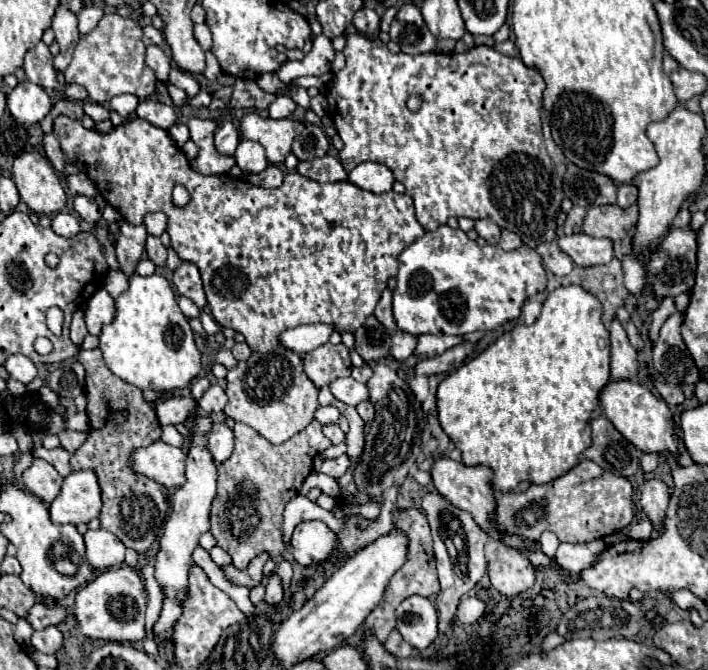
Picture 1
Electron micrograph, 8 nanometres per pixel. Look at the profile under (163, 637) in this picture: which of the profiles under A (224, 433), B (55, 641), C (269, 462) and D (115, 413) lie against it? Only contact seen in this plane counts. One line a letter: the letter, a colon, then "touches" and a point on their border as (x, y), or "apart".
A: touches (206, 446)
B: apart
C: touches (213, 498)
D: touches (165, 519)

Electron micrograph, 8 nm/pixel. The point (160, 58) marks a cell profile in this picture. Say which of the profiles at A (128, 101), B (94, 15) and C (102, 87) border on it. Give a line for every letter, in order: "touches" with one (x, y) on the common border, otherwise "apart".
A: apart
B: apart
C: touches (148, 65)

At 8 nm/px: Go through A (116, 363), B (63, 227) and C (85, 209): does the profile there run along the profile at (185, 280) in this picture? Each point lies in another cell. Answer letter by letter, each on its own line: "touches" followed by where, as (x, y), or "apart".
A: touches (174, 289)
B: apart
C: apart

